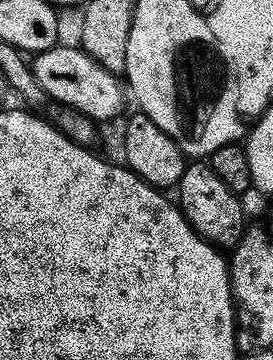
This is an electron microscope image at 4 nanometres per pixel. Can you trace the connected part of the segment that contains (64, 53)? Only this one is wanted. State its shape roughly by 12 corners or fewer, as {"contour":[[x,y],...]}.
{"contour":[[81,47],[33,57],[55,104],[96,122],[123,115],[123,81]]}

